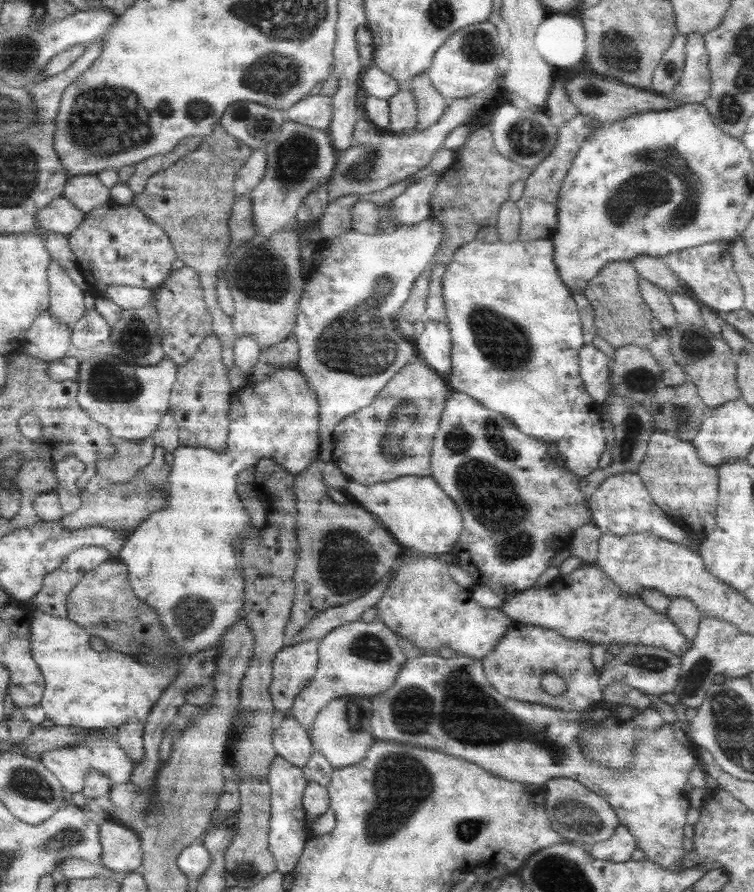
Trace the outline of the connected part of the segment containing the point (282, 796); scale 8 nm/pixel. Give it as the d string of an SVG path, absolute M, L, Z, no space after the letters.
M277 755L267 774L267 783L271 786L271 815L269 820L268 848L273 854L277 871L283 875L294 870L300 855L306 846L308 832L307 818L302 806L304 789L308 780L301 768L294 766L284 757Z

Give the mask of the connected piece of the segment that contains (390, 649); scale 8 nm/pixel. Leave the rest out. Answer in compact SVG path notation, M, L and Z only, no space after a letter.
M379 617L370 623L362 620L344 623L342 626L337 626L334 630L328 631L324 635L324 638L319 641L317 653L318 664L316 672L312 680L301 688L301 691L294 699L294 708L289 711L289 716L295 718L302 725L302 728L305 728L307 731L312 730L312 725L318 712L337 698L341 696L364 696L372 698L376 694L387 690L389 686L393 685L401 666L408 659L397 643L397 634L392 632Z

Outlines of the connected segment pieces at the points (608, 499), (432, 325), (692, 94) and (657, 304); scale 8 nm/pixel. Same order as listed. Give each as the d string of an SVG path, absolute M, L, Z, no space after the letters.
M608 476L601 485L594 492L594 496L590 498L588 506L591 510L594 524L602 533L624 536L636 532L655 532L660 538L666 538L670 542L675 542L689 548L691 551L698 552L700 543L698 543L698 547L693 545L685 530L680 528L680 526L676 526L668 518L667 513L656 506L640 478L633 476Z
M428 319L424 331L414 337L417 357L445 378L451 371L451 331L446 324Z
M690 33L685 37L683 75L676 88L665 96L688 104L703 103L708 99L711 90L707 48L700 33Z
M639 277L639 289L653 318L656 318L662 326L668 328L681 321L665 290L642 277Z

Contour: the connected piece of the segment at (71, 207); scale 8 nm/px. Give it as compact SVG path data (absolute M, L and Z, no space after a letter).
M62 196L40 209L38 219L40 228L44 231L68 236L84 222L85 215L80 208Z

